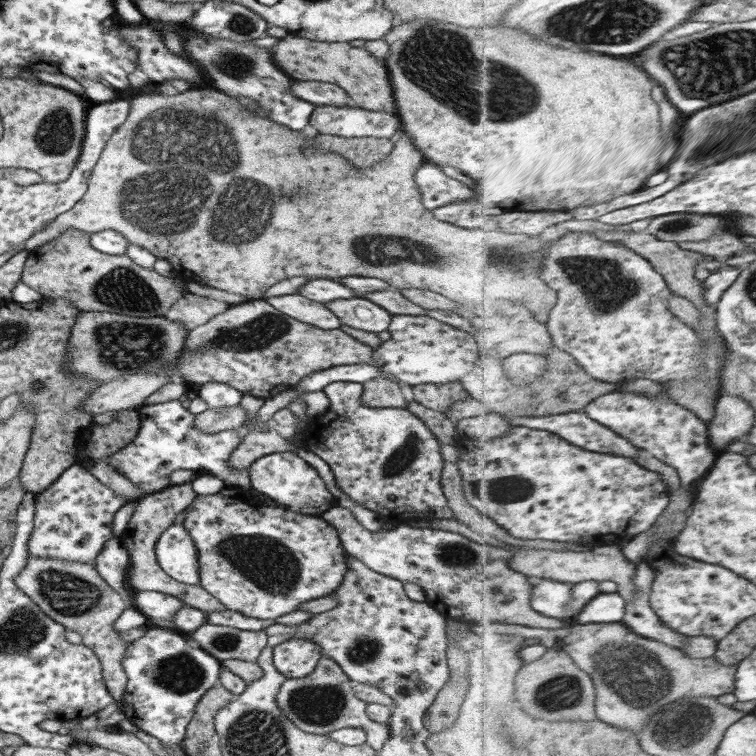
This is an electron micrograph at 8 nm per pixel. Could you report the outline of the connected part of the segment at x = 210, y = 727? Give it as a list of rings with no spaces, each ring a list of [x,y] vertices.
[[[220,684],[207,689],[199,698],[181,740],[185,754],[193,754],[201,744],[215,741],[213,717],[215,713],[233,698],[233,694]]]

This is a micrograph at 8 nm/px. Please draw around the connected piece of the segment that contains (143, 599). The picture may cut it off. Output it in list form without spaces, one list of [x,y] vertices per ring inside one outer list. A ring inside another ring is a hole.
[[[139,590],[133,594],[133,606],[145,616],[148,625],[155,627],[167,628],[173,613],[177,613],[183,605],[181,600],[153,590]]]

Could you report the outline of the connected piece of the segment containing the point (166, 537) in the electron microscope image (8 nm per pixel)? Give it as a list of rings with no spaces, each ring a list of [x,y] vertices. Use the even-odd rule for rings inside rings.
[[[171,524],[155,542],[155,560],[171,578],[187,585],[199,586],[197,550],[183,524]]]

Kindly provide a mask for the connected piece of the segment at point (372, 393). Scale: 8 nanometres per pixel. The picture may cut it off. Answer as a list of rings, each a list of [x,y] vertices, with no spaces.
[[[375,376],[373,380],[363,382],[360,402],[373,408],[407,409],[408,402],[403,398],[397,383]]]

